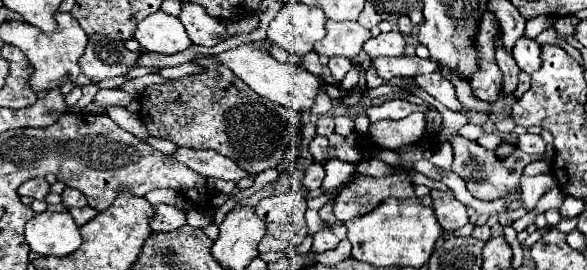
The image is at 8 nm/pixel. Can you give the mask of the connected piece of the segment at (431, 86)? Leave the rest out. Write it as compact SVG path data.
M440 72L420 74L420 76L416 76L414 80L416 80L416 84L418 84L422 90L426 90L426 92L428 92L432 98L436 98L440 104L444 104L444 106L450 108L450 110L462 112L462 104L458 102L458 98L456 98L456 94L454 94L454 86L452 86L446 78L442 78Z

